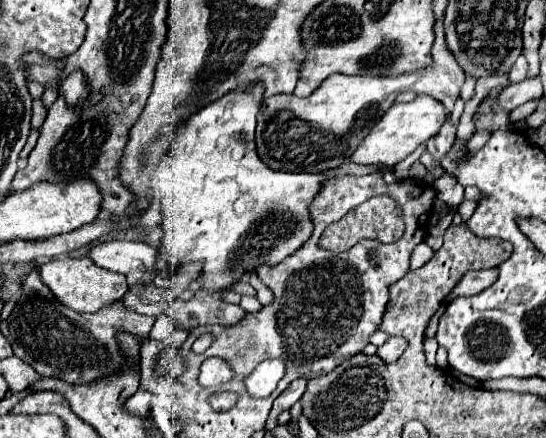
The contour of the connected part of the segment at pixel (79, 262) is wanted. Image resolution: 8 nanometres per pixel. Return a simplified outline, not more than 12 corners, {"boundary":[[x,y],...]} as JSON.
{"boundary":[[88,257],[40,265],[62,305],[96,313],[128,291],[122,273]]}

